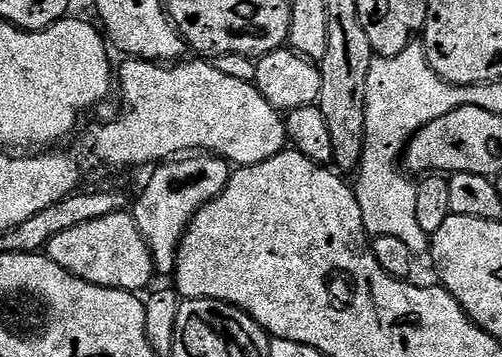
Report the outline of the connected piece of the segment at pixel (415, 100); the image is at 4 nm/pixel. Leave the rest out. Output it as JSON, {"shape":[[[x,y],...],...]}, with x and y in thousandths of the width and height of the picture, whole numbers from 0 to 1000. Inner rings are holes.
{"shape":[[[823,120],[799,154],[789,160],[749,157],[735,188],[735,232],[727,232],[727,412],[723,451],[717,457],[711,493],[703,507],[707,555],[719,580],[723,639],[741,667],[783,658],[783,669],[799,669],[815,703],[843,714],[855,697],[855,658],[839,647],[831,625],[831,535],[833,515],[799,471],[797,443],[805,437],[813,395],[833,373],[839,356],[863,345],[863,333],[878,333],[894,322],[894,311],[910,311],[918,300],[950,300],[962,294],[966,261],[958,238],[896,238],[853,176],[841,123]]]}

